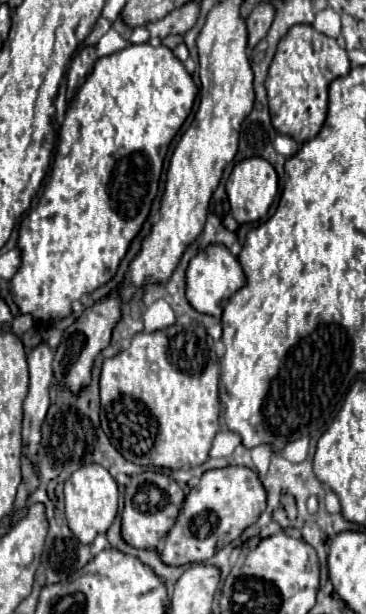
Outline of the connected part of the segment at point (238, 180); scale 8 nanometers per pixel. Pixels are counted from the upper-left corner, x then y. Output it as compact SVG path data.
M250 157L234 165L234 169L226 183L226 193L230 203L230 211L238 223L252 223L264 217L278 196L279 180L274 167L262 157Z

